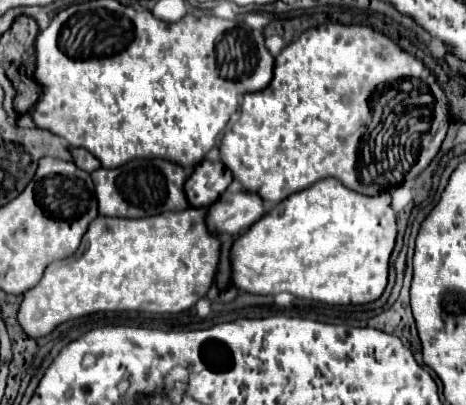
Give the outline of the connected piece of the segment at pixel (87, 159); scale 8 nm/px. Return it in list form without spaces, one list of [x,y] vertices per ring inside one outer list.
[[[71,150],[71,154],[73,154],[73,160],[75,160],[75,164],[81,168],[81,170],[85,170],[85,172],[93,172],[93,170],[97,170],[97,168],[101,168],[101,162],[91,154],[91,152],[87,152],[87,150]]]

